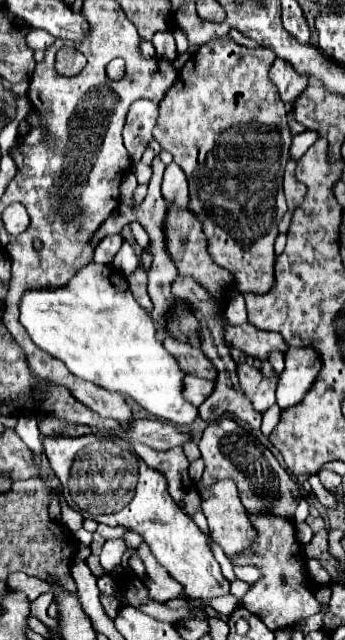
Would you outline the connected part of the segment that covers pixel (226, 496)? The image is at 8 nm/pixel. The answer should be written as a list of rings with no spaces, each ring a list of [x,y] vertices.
[[[224,479],[222,483],[216,483],[216,485],[208,487],[206,491],[202,491],[202,511],[208,519],[212,541],[218,543],[230,559],[238,557],[244,551],[252,551],[254,541],[256,541],[256,529],[250,521],[248,509],[238,499],[238,491],[236,491],[232,479]]]

